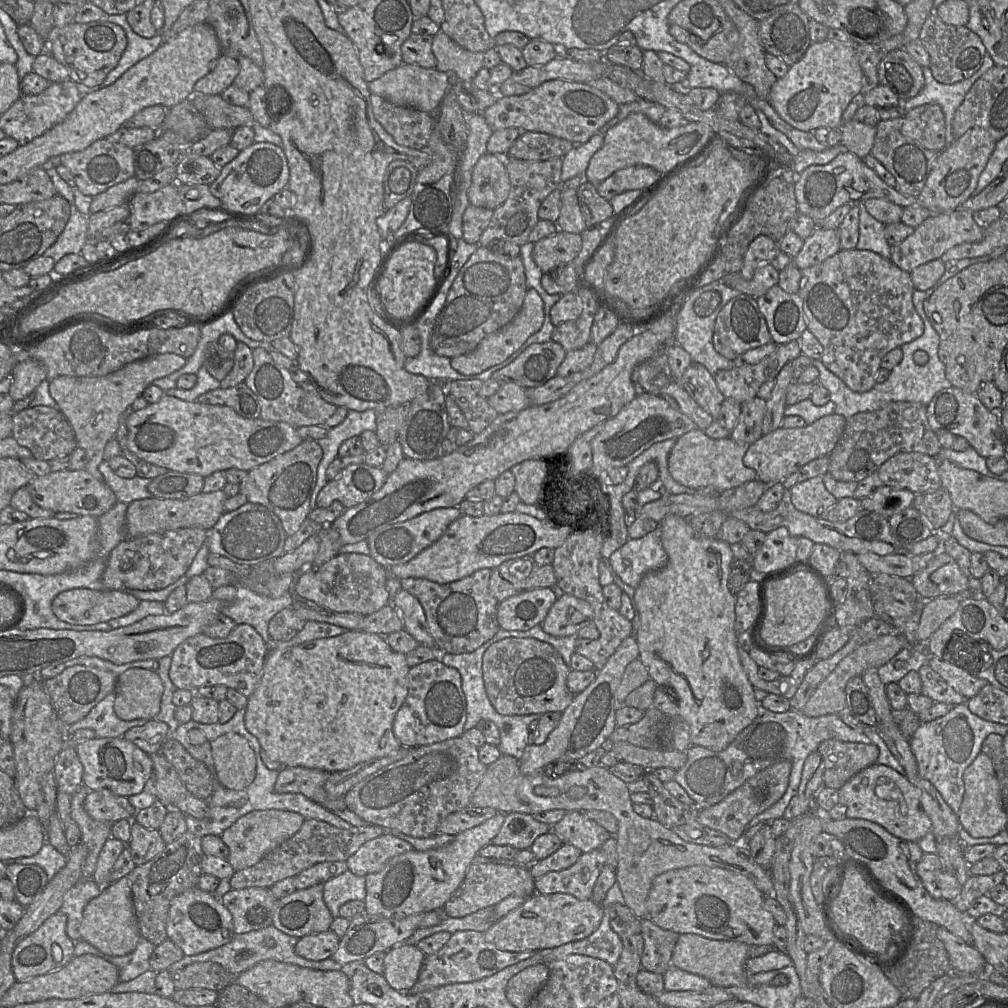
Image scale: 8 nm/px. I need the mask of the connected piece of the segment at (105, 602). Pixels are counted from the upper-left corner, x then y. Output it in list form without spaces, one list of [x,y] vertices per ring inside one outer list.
[[[74,588],[59,593],[51,603],[56,617],[74,625],[92,625],[134,611],[140,601],[126,591]]]

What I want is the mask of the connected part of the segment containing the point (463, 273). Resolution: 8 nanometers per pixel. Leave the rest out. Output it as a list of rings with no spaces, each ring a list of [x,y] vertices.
[[[478,246],[460,269],[434,320],[430,348],[435,354],[448,358],[473,351],[484,337],[499,330],[517,315],[527,289],[520,255],[505,256]]]

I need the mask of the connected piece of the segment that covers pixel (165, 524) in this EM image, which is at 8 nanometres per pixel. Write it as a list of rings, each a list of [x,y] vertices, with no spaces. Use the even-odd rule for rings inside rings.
[[[223,490],[199,493],[187,499],[158,499],[155,497],[135,500],[128,504],[126,512],[126,537],[137,538],[151,533],[164,533],[181,528],[202,528],[210,530],[225,512],[228,496]]]

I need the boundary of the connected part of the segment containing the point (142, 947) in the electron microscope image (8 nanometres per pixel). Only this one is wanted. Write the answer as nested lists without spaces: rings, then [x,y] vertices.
[[[140,936],[135,950],[125,956],[103,956],[103,959],[114,964],[119,969],[120,982],[135,979],[144,972],[151,970],[149,959],[155,945]]]

